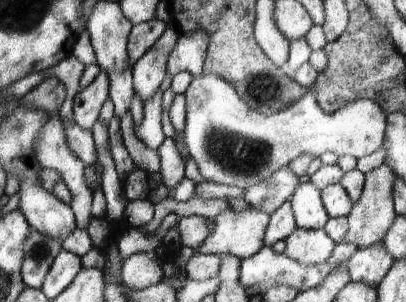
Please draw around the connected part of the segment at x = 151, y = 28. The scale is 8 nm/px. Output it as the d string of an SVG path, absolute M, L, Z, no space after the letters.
M157 18L134 26L129 43L129 66L135 68L135 64L154 47L154 42L165 36L168 23Z

